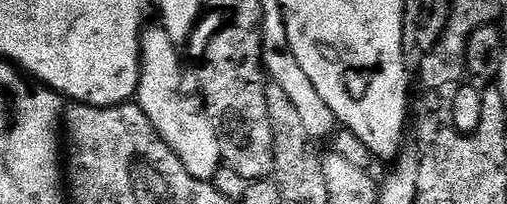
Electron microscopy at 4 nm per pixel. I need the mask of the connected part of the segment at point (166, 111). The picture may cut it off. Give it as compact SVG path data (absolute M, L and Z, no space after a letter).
M148 25L143 33L143 48L141 51L141 73L137 91L137 105L139 105L155 130L169 144L169 148L179 157L181 164L193 177L200 180L211 180L220 173L223 153L219 147L219 133L215 130L215 123L206 113L198 114L189 103L183 99L183 62L179 59L180 47L173 41L169 32L163 30L162 25Z

